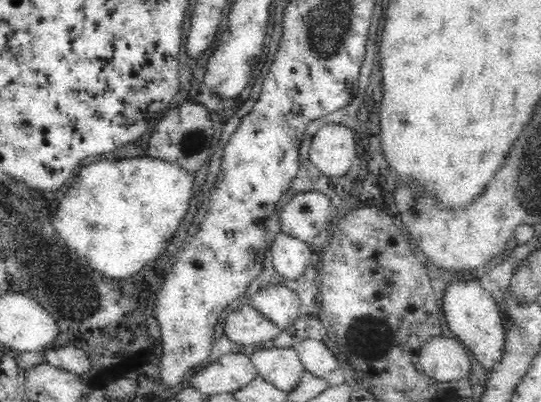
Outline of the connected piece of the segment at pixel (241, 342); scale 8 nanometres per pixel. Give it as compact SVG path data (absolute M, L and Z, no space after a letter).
M249 302L229 312L223 325L224 333L239 347L261 344L263 340L269 340L281 332L279 326L263 316Z

